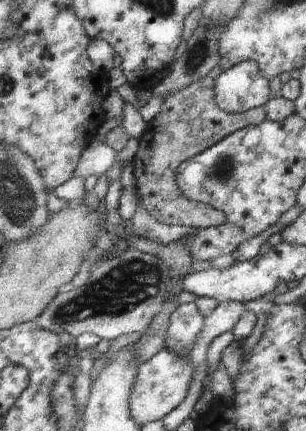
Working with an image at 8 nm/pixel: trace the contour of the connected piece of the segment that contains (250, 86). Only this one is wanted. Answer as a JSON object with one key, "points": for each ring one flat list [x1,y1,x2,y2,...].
{"points":[[240,62,228,71,222,73,216,79,216,93,218,105,227,112,244,113,252,108,265,106,273,97,271,81,260,71,256,62]]}

